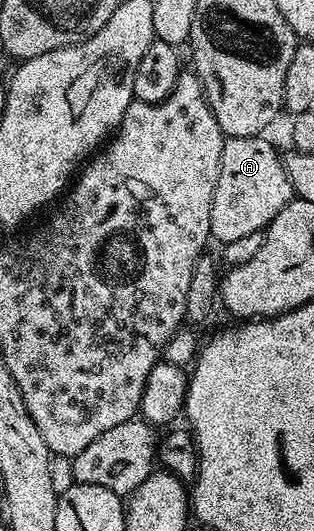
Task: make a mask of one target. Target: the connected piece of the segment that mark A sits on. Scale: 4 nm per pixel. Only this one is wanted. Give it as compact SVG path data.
M251 135L225 138L218 185L214 189L214 201L210 209L211 238L223 245L238 241L238 237L247 237L255 231L264 231L293 197L281 152L276 152L275 145L268 137Z

